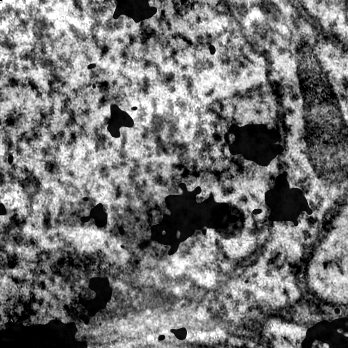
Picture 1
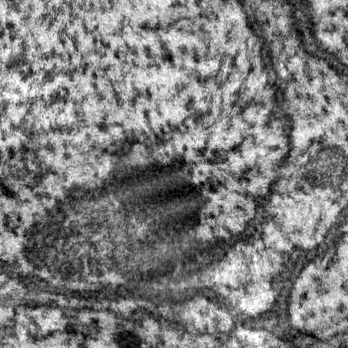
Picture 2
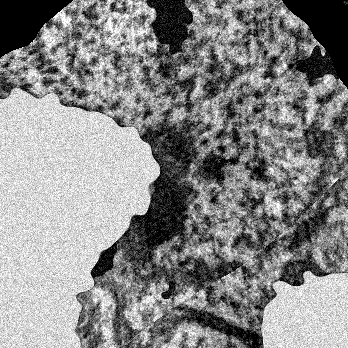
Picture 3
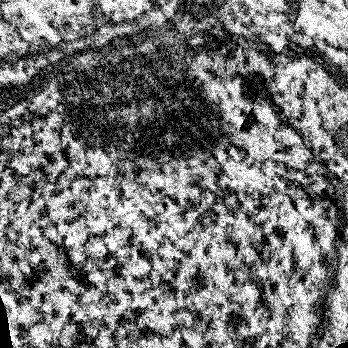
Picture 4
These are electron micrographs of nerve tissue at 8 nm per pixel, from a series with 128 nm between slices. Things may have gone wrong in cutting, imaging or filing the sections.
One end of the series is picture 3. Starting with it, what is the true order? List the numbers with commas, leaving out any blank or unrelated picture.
3, 2, 4, 1

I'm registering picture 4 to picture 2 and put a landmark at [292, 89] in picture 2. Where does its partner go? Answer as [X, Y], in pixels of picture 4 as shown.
[340, 210]

